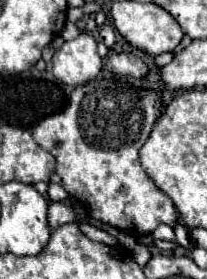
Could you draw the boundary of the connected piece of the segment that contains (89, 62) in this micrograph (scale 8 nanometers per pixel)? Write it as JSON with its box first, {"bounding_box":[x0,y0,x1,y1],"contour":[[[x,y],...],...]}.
{"bounding_box":[53,32,101,88],"contour":[[[81,32],[75,40],[65,42],[53,56],[55,78],[71,88],[95,80],[101,72],[101,66],[97,42],[85,32]]]}

